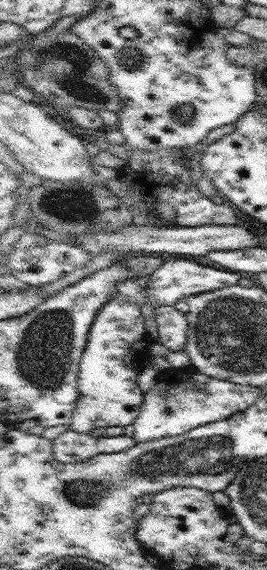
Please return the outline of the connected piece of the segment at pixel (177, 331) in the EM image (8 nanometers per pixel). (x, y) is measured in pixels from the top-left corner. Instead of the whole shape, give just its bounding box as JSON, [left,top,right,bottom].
[155,305,190,351]

